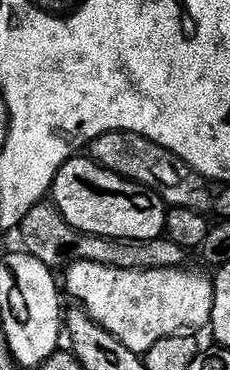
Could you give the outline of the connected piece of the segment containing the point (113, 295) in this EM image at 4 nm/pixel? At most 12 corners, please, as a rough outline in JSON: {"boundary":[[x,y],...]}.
{"boundary":[[188,267],[64,269],[69,296],[144,354],[213,318]]}

